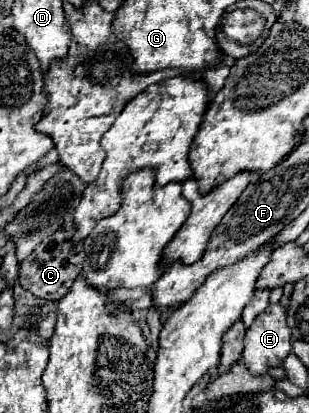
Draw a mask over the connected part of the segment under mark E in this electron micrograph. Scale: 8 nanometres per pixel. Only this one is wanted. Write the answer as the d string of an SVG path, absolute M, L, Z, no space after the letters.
M281 303L269 305L261 315L257 315L255 323L245 333L243 361L253 375L263 375L269 371L269 365L281 367L289 351L291 351L291 329L287 325L287 309Z

